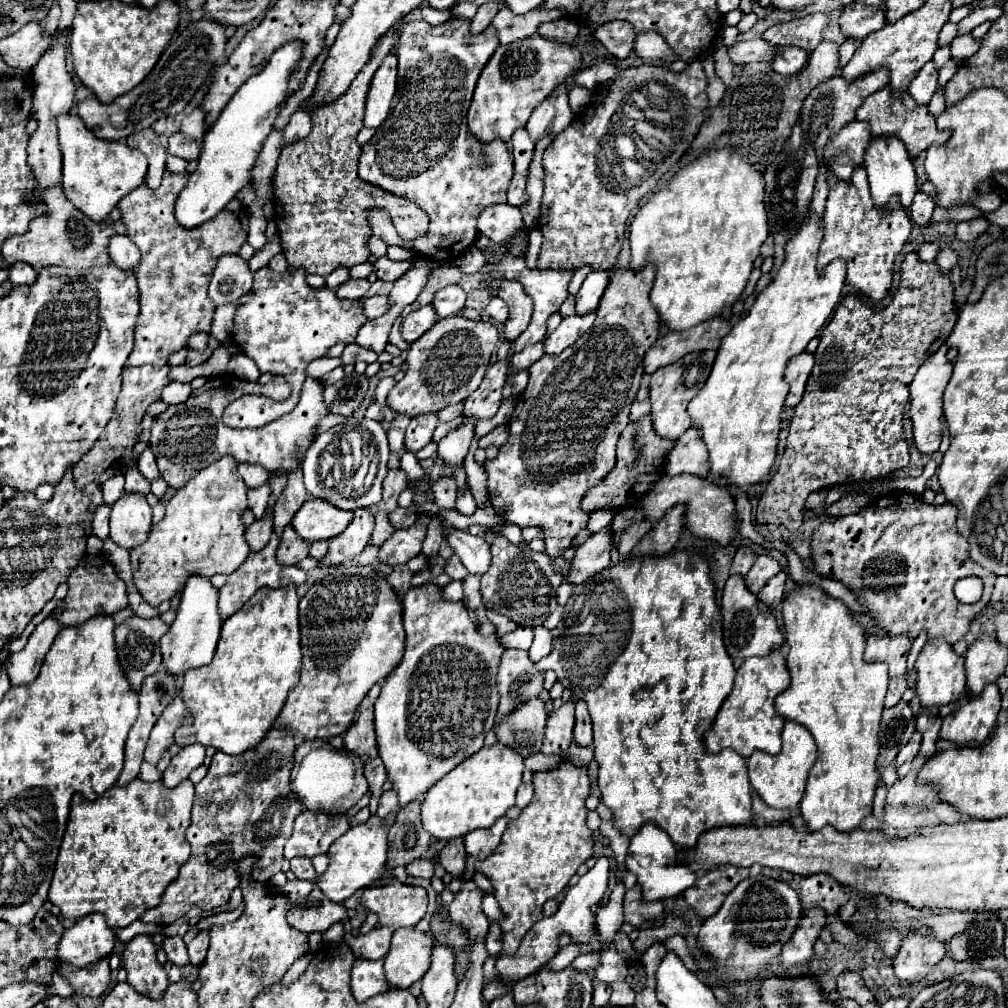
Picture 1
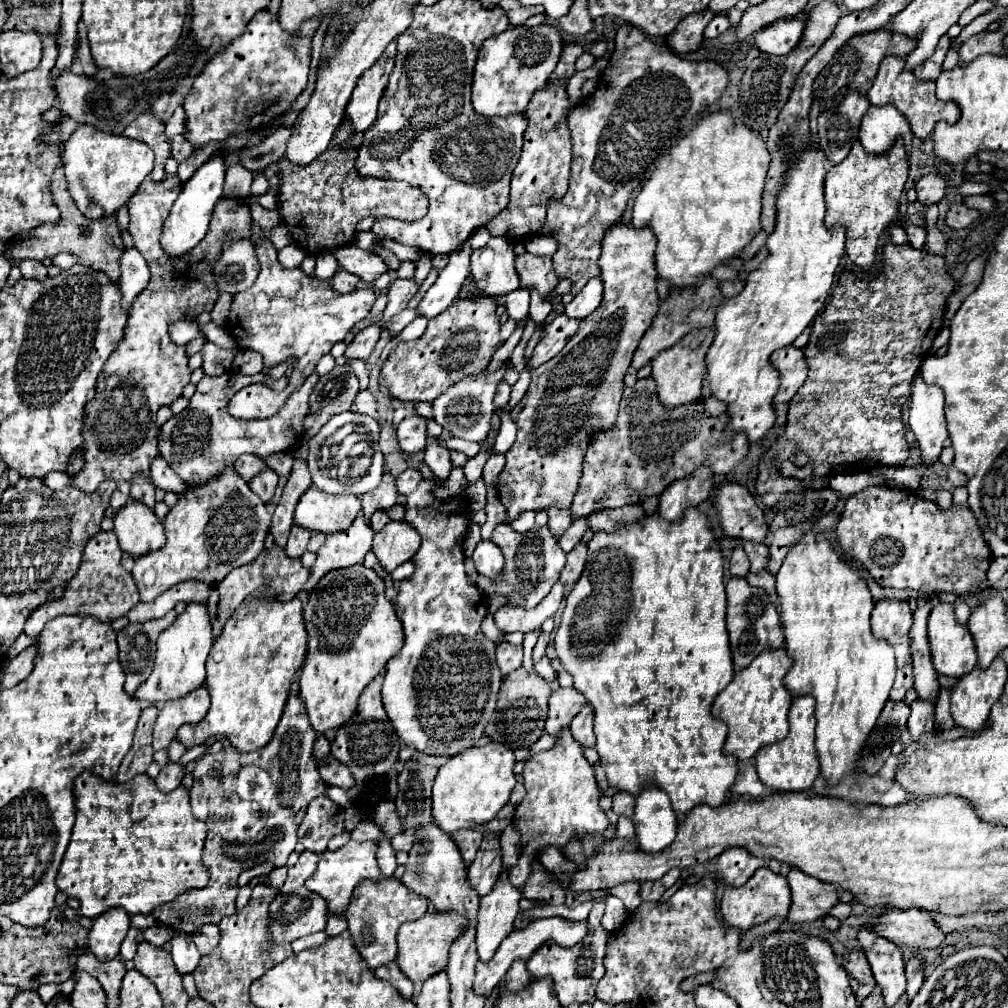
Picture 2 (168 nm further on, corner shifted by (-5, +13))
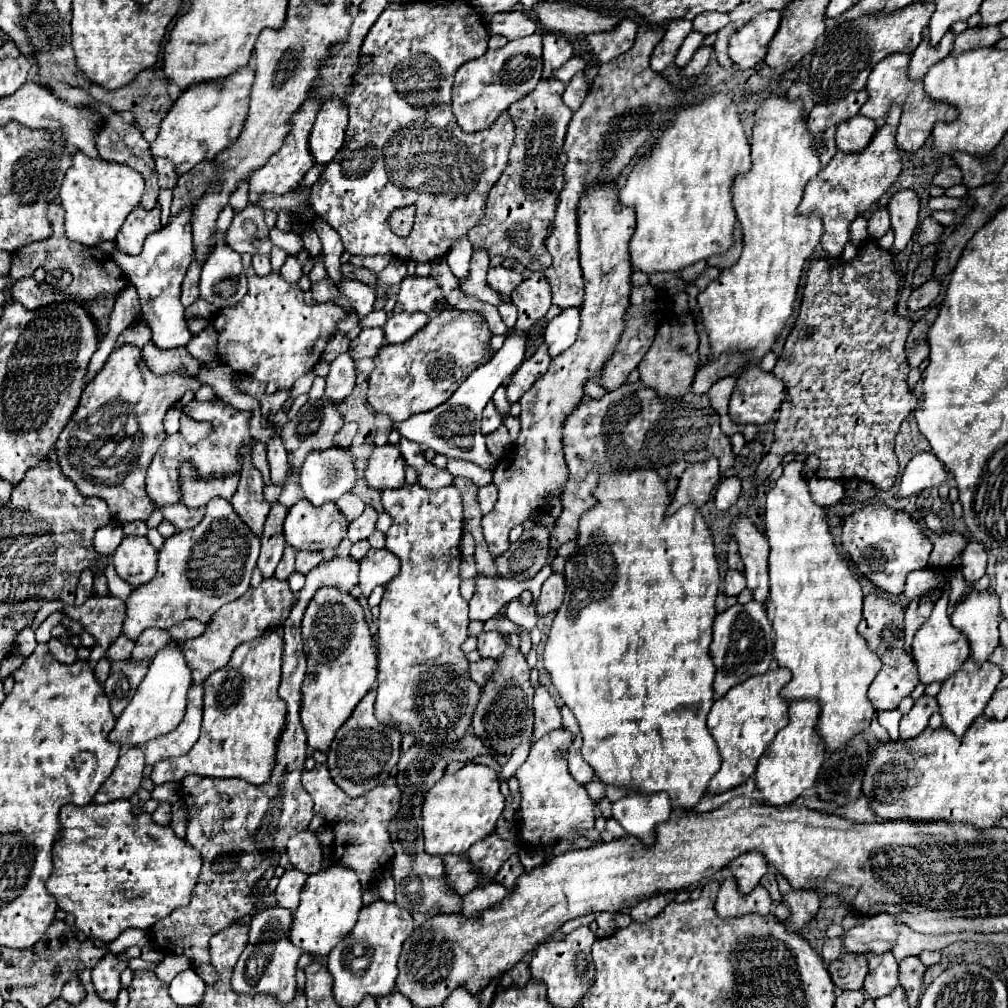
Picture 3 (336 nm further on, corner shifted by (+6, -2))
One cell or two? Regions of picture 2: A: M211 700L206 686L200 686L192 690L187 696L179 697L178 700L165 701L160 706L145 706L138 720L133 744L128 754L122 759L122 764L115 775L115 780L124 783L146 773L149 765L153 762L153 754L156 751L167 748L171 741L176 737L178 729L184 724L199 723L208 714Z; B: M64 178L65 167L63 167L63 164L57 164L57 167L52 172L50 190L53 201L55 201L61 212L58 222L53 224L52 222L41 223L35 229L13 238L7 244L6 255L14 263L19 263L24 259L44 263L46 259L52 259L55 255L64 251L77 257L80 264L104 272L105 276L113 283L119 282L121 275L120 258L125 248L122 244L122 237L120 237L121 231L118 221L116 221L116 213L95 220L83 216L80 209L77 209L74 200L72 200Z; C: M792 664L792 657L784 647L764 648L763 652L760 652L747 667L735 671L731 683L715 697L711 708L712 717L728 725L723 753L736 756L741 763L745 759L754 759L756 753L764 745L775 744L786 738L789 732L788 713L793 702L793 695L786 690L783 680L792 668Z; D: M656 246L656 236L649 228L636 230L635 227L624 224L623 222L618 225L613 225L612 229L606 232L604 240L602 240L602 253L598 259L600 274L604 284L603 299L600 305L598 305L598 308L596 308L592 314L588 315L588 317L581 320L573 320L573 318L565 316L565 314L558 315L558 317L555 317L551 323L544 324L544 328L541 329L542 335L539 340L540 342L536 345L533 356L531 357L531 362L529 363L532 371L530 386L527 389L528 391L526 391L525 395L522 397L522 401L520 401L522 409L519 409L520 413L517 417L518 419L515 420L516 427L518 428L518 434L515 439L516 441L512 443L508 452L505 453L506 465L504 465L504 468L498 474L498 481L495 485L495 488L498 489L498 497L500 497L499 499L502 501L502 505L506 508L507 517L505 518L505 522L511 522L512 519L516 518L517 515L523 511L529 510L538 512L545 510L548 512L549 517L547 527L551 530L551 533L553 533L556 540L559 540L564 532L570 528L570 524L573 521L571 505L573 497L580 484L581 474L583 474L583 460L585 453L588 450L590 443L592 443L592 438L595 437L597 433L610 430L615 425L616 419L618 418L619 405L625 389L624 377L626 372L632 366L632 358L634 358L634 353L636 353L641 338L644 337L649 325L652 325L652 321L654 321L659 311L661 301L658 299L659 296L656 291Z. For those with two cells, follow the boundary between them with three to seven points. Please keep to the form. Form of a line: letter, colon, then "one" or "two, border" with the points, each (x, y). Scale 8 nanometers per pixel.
A: two, border (159, 706), (151, 734), (151, 747), (154, 751)
B: one
C: one
D: two, border (580, 320), (575, 333), (561, 349), (549, 360), (531, 370)

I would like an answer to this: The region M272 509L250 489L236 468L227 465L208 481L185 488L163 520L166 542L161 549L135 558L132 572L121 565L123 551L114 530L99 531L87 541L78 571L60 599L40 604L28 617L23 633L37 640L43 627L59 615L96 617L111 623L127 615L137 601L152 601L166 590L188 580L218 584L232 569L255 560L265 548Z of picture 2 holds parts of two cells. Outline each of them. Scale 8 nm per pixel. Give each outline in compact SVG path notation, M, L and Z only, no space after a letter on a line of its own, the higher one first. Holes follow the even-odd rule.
M233 464L205 483L185 488L163 520L165 545L135 558L131 575L140 600L152 601L183 581L218 584L232 569L252 562L265 548L271 514L270 505L263 503L250 489Z
M114 530L99 531L87 541L78 571L70 578L60 599L40 604L28 617L23 633L37 640L43 627L59 615L79 615L96 617L96 620L111 623L116 618L127 615L130 608L140 601L140 594L131 572L121 565L123 551Z

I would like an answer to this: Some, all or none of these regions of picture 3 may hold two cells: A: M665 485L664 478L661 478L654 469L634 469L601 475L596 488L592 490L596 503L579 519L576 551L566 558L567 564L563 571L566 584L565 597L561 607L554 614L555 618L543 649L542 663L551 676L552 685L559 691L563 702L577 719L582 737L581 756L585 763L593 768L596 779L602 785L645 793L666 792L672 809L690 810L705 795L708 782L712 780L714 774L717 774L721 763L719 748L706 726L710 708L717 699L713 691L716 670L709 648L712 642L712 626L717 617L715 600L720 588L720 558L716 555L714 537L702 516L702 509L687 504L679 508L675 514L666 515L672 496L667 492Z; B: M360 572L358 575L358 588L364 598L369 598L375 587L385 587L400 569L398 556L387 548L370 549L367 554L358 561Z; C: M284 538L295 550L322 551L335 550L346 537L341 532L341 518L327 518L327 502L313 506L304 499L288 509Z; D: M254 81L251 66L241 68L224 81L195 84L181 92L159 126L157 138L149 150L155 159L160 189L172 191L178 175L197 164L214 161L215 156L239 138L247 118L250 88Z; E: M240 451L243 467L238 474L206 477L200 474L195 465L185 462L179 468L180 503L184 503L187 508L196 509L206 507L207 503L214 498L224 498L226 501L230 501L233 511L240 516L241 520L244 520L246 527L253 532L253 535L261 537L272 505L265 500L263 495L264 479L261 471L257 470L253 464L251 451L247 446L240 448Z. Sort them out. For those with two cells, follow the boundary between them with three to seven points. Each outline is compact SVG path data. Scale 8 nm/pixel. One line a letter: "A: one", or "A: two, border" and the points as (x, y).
A: one
B: one
C: one
D: two, border (155, 159), (157, 157), (166, 157), (178, 174)
E: two, border (238, 474), (238, 483), (232, 498), (229, 500)

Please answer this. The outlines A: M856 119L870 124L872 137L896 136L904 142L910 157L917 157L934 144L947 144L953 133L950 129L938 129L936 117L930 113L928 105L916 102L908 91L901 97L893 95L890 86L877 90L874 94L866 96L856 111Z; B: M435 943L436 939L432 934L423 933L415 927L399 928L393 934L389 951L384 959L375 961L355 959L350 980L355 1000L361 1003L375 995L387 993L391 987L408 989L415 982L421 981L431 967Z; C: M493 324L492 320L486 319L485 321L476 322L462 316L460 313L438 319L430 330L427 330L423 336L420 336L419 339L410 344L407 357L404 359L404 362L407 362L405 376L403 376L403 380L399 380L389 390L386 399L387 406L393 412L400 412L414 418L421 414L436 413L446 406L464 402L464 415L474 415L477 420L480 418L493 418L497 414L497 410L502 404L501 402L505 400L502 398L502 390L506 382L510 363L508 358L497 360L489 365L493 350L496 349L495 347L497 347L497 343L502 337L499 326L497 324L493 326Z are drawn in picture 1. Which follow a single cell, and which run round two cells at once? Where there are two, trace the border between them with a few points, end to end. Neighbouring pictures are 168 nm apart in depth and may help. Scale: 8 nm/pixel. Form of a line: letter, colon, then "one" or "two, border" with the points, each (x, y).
A: one
B: two, border (384, 959), (383, 970), (386, 981), (391, 986)
C: two, border (490, 365), (486, 369), (479, 385), (464, 401)

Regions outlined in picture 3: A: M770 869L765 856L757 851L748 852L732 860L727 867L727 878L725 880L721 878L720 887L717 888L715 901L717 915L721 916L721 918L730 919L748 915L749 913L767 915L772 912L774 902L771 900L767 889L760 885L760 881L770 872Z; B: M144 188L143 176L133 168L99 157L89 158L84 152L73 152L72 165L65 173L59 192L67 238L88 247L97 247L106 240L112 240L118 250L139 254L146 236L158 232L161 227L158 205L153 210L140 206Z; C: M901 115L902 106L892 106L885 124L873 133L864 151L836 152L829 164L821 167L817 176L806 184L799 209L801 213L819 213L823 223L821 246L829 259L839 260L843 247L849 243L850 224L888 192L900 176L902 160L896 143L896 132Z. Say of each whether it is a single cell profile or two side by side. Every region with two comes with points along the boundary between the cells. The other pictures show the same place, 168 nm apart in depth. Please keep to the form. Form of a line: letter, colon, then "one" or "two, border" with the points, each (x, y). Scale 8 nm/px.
A: two, border (728, 874), (733, 876), (737, 888), (743, 894), (759, 885)
B: two, border (139, 205), (126, 216), (114, 237), (115, 240)
C: one

